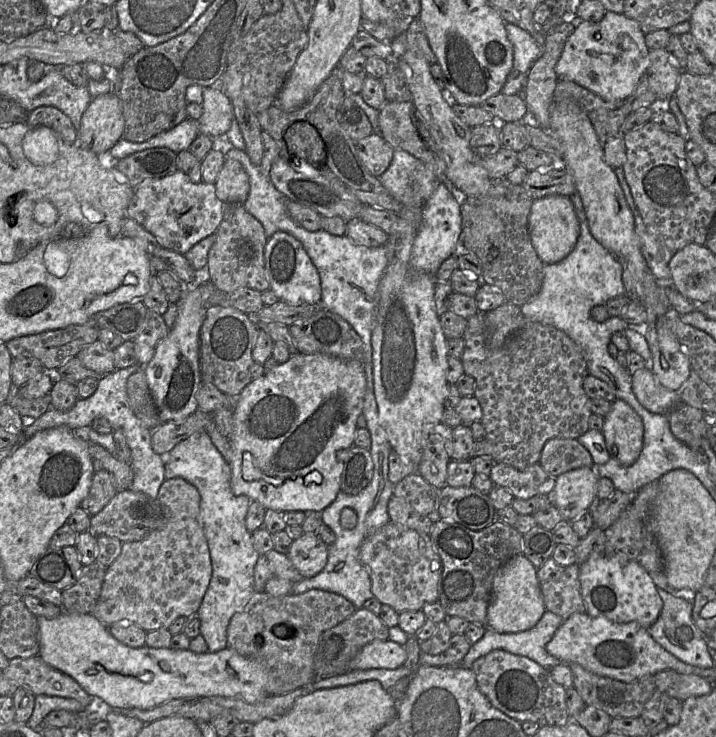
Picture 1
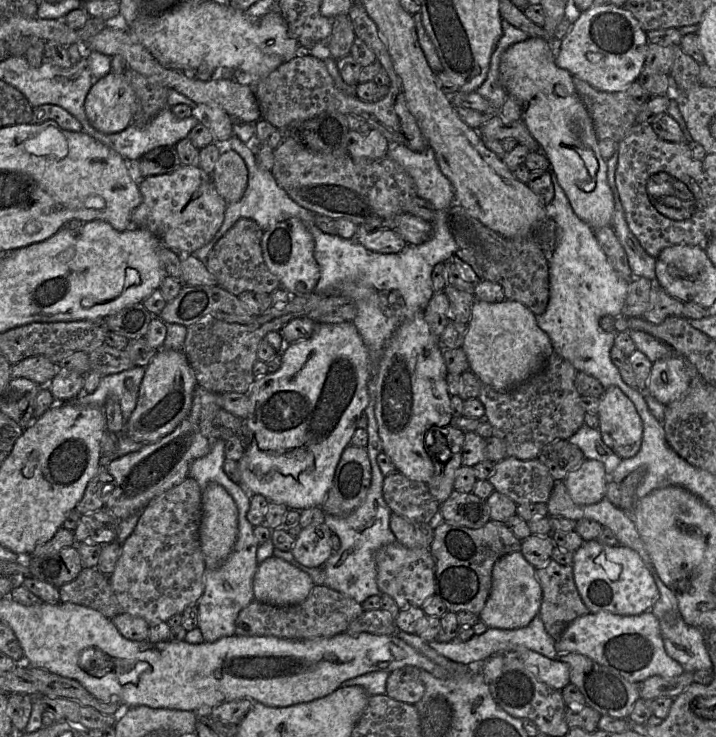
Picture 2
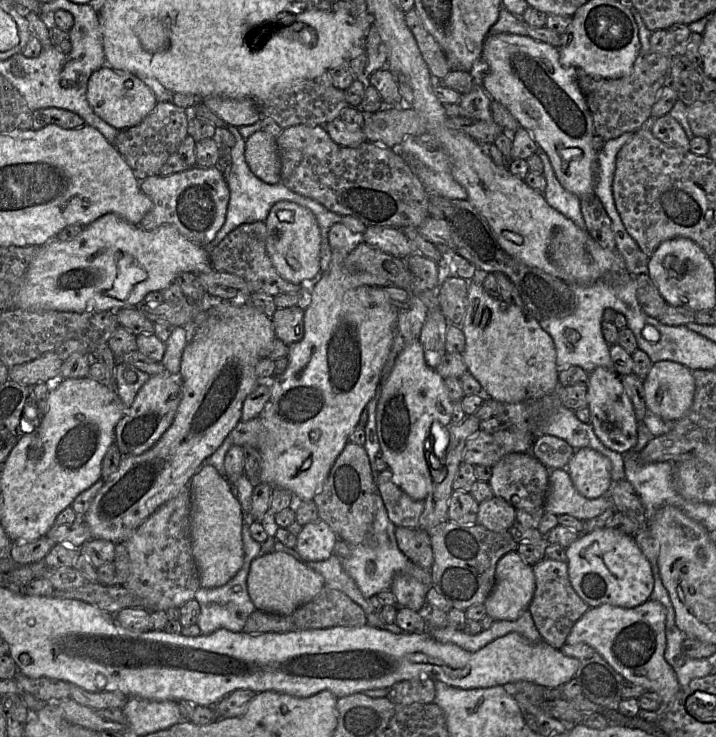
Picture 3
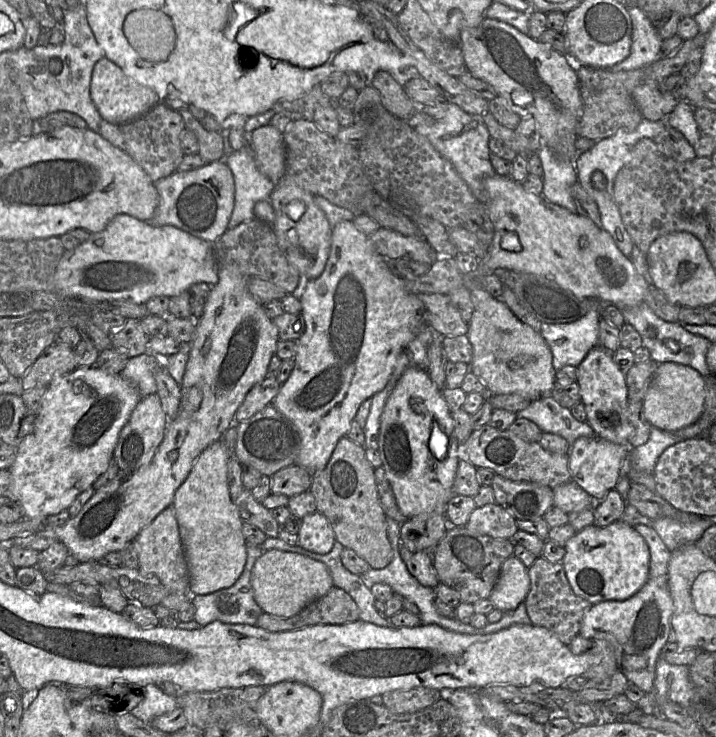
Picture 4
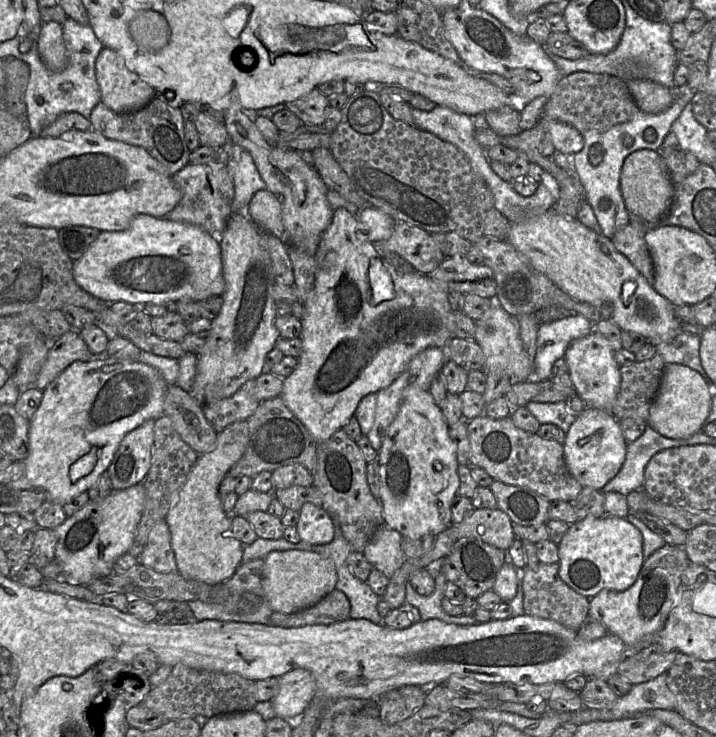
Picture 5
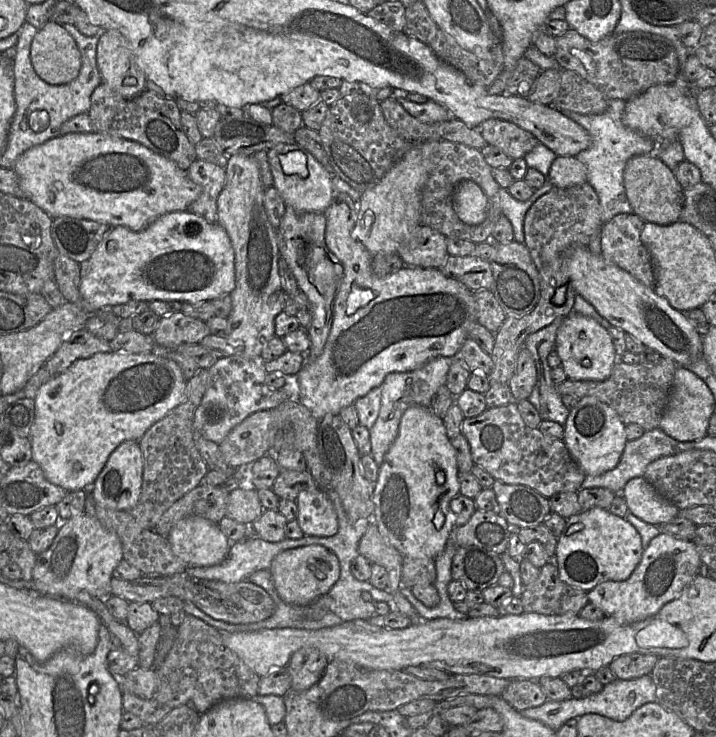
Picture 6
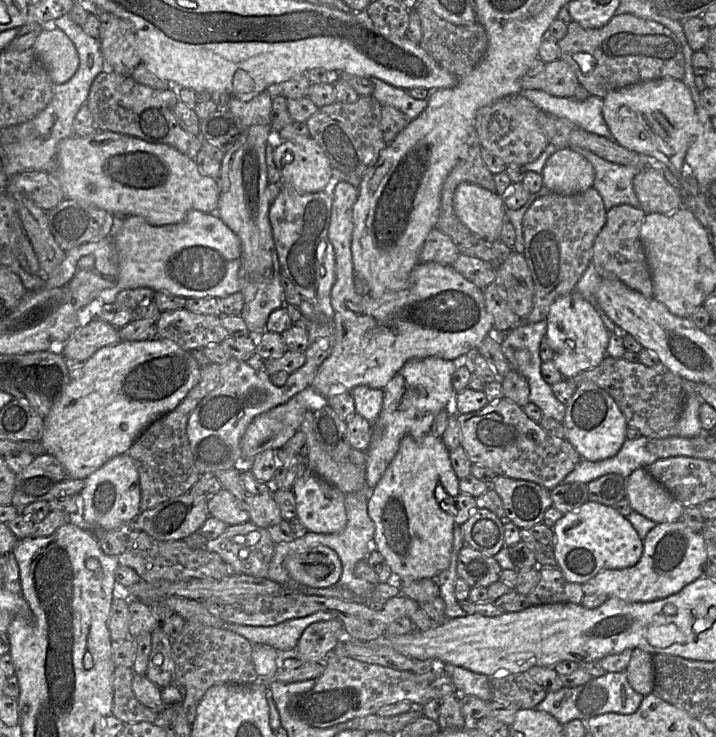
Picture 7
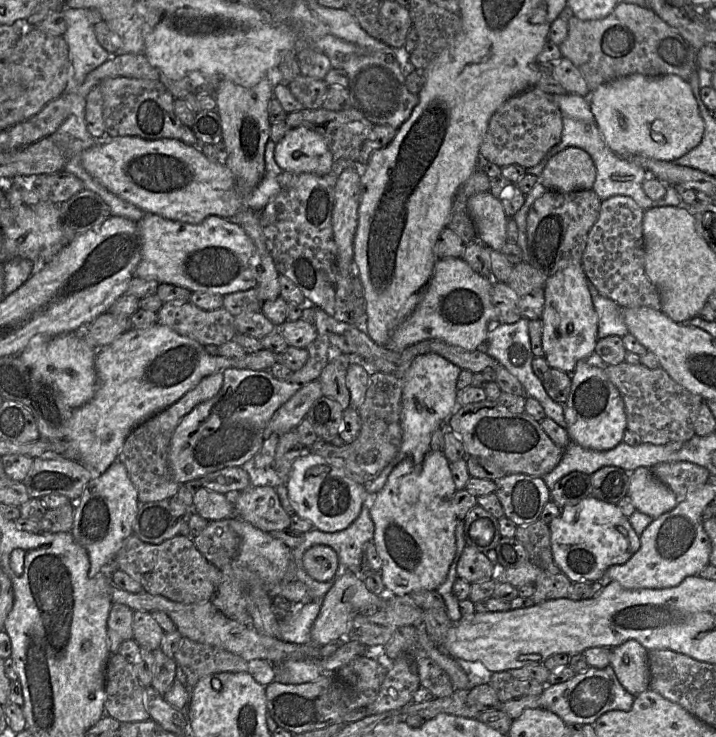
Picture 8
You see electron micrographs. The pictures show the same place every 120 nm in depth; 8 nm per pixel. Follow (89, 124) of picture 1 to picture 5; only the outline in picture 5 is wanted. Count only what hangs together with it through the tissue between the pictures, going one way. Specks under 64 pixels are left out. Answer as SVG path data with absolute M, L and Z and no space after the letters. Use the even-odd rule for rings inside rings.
M107 47L101 50L96 59L95 72L100 102L115 113L138 111L157 96L149 84L127 69L119 54Z

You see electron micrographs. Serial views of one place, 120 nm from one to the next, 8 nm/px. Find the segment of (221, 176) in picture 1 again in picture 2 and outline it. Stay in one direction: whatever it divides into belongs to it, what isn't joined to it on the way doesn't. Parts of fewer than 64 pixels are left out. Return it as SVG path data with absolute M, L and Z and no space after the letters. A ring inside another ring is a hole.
M222 148L212 179L218 194L227 204L240 201L248 182L248 171L243 159L236 152Z

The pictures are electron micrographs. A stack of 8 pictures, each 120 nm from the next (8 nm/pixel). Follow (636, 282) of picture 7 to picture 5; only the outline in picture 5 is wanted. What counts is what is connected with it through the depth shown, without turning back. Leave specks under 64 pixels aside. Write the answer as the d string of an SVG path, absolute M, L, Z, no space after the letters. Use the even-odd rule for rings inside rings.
M630 221L611 239L613 245L641 273L651 286L654 283L654 266L645 242L641 221Z

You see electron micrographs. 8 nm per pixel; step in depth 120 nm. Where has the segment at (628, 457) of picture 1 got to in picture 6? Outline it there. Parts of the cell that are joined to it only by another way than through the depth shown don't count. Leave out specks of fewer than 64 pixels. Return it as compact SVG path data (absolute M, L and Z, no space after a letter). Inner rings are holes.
M570 313L562 319L554 350L567 377L575 381L605 381L610 377L615 363L621 362L610 333L594 319L577 313Z

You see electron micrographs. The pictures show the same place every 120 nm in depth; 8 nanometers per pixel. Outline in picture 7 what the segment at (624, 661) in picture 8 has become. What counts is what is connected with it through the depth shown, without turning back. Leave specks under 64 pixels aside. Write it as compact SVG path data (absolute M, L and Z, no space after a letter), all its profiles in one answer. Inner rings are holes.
M639 648L633 649L630 662L625 672L629 684L636 692L642 696L647 696L653 692L653 655Z

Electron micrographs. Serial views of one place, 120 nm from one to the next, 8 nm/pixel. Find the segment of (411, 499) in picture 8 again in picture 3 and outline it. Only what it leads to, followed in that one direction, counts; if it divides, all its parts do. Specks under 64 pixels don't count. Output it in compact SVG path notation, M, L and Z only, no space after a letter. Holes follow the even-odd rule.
M419 340L408 344L397 356L394 367L382 387L376 408L376 429L383 459L392 472L393 482L415 500L424 500L434 483L425 450L425 445L430 442L431 425L434 421L439 422L448 431L451 415L452 402L448 397L444 379L426 364Z

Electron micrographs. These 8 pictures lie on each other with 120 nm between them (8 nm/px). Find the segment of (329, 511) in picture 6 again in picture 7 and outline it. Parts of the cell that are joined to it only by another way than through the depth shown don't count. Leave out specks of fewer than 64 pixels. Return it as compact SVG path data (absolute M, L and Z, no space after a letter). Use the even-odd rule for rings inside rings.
M311 471L295 480L292 492L295 496L297 517L309 532L320 534L341 533L347 524L345 494Z

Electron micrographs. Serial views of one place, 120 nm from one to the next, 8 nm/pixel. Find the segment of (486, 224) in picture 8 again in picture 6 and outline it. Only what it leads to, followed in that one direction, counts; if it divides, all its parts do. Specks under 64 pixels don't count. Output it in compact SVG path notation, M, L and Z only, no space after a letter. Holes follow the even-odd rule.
M463 180L457 184L453 193L453 206L458 218L468 225L481 224L489 212L486 195L471 180Z

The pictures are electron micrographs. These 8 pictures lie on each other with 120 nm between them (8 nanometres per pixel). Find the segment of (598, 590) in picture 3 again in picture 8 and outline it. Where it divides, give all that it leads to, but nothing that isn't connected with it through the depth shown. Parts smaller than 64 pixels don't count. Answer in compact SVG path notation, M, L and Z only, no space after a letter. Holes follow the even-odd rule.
M589 496L577 504L561 508L559 516L549 522L553 558L572 583L598 581L609 567L626 563L640 548L640 537L633 529L629 519L623 515L616 504L611 504Z

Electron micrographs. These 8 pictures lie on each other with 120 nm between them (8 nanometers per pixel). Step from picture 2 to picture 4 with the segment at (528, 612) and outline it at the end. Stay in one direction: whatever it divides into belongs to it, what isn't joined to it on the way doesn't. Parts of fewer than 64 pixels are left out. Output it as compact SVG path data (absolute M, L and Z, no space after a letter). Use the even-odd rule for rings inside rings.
M514 555L503 562L498 580L489 597L494 608L506 612L516 609L525 601L530 589L528 569Z

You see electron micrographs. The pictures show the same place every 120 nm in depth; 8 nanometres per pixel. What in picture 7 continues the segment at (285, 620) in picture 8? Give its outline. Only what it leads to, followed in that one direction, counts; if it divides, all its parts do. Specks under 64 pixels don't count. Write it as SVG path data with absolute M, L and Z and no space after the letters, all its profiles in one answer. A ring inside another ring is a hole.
M318 611L306 617L293 618L274 626L246 626L225 623L223 628L241 635L253 645L266 644L280 653L292 653L309 625L334 618L336 616L331 612Z

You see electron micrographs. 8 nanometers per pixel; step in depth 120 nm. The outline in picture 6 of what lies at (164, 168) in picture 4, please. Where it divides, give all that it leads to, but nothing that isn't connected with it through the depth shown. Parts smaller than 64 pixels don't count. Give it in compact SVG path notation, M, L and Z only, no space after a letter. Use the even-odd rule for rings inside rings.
M101 82L91 96L88 115L94 132L138 142L187 171L197 160L196 146L184 132L181 123L182 111L176 99L160 97L148 89L132 99L125 99Z

